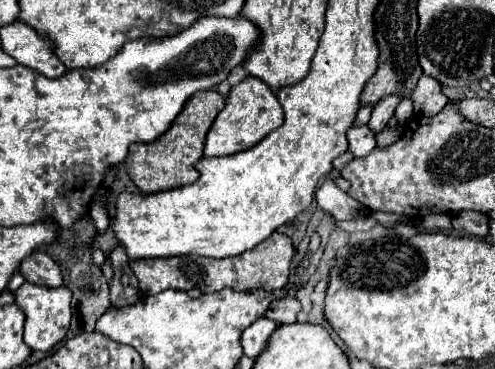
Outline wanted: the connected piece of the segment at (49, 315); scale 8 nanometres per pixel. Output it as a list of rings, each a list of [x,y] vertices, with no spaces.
[[[24,282],[18,290],[16,290],[16,304],[24,310],[26,314],[26,322],[24,322],[24,342],[32,348],[32,350],[40,350],[40,352],[48,352],[54,344],[58,344],[60,340],[64,340],[68,328],[70,328],[70,300],[72,300],[72,292],[66,286],[60,288],[50,288],[50,286],[38,286],[38,284],[30,284]]]

